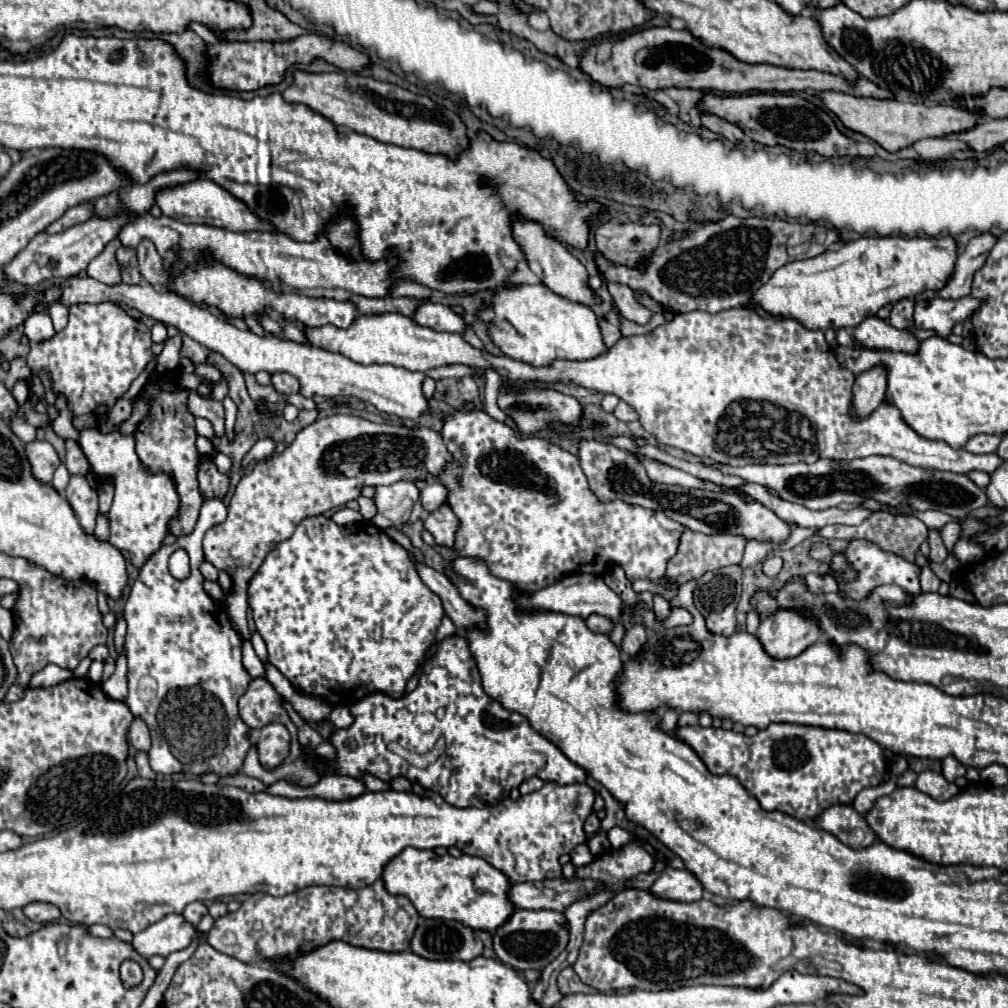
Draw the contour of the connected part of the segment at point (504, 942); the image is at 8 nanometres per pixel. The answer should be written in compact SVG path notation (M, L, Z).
M515 909L511 917L491 933L491 939L497 959L503 961L505 965L509 963L517 971L529 971L529 969L541 971L565 949L569 941L569 931L563 913L545 911L545 909L539 911Z

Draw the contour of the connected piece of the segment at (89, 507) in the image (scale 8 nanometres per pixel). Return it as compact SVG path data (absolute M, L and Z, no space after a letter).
M71 475L71 481L65 489L65 497L71 503L79 523L85 531L95 529L95 519L99 515L99 497L97 489L83 475Z

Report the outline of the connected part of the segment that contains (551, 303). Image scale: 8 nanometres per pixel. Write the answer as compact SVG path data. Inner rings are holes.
M543 283L499 287L493 291L491 299L485 301L485 305L489 311L493 311L493 319L487 323L489 337L493 345L511 359L529 363L533 367L547 367L555 359L593 359L607 351L597 317L589 305L563 299L549 287L543 287Z

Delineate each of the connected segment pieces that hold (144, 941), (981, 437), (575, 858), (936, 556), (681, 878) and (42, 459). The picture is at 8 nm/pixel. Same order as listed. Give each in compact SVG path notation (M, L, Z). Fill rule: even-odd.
M167 915L165 919L153 923L141 933L133 935L133 949L149 959L153 955L171 955L173 951L181 951L191 943L191 935L195 935L195 927L191 927L183 915Z
M979 433L979 435L973 435L967 443L965 443L965 451L969 453L975 453L975 455L985 455L985 453L993 453L997 449L1001 441L1001 435L995 435L995 433Z
M583 843L583 845L577 845L573 851L571 851L571 863L575 865L575 867L581 867L583 863L589 863L593 859L593 855L591 855L591 851L589 851L589 847Z
M929 531L929 549L931 549L931 553L929 553L929 559L931 561L935 561L935 563L943 563L945 559L947 559L947 549L945 549L945 545L943 545L943 541L941 541L941 535L939 535L939 531Z
M667 867L661 877L653 883L651 891L663 899L679 899L679 901L699 901L703 897L703 885L699 879L687 869Z
M35 439L35 441L25 445L25 451L27 451L27 457L31 459L31 467L35 471L35 477L43 483L49 483L51 477L53 477L53 471L61 463L53 445L47 443L47 441Z

